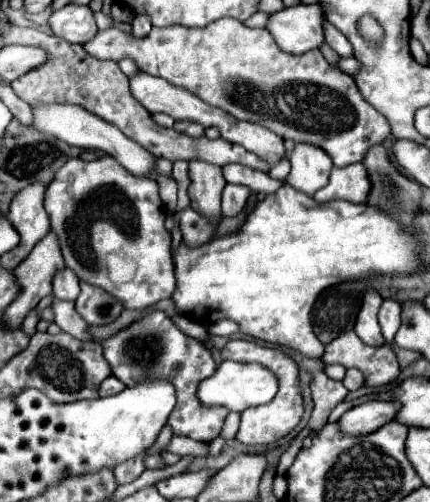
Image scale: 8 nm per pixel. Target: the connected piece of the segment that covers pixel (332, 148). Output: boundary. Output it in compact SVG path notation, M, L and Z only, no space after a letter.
M218 19L202 29L190 29L184 25L154 27L144 39L136 39L134 35L126 35L116 27L108 27L104 31L98 31L94 39L84 43L84 49L96 59L110 61L120 61L128 55L136 61L140 71L164 77L172 85L192 91L208 105L220 107L236 119L260 123L282 139L306 141L324 149L332 157L336 167L346 167L350 163L362 161L370 145L374 147L380 141L384 143L392 135L388 119L362 97L358 85L354 83L354 77L330 65L318 49L312 49L304 55L282 53L270 33L266 33L266 29L248 29L238 19Z

